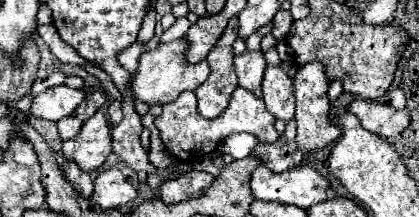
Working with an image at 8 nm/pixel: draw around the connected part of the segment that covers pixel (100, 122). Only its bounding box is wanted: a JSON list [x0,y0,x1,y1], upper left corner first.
[62,111,112,171]

